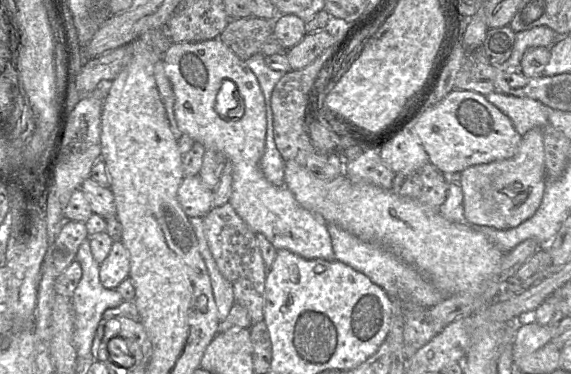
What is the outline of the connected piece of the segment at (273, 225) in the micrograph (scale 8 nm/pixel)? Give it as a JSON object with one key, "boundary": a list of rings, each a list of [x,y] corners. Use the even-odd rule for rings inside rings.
{"boundary":[[[220,38],[205,40],[201,42],[183,42],[183,43],[174,43],[172,44],[169,49],[167,50],[166,54],[163,57],[164,60],[164,68],[165,72],[171,82],[173,87],[173,91],[175,94],[175,105],[174,105],[174,114],[177,125],[181,130],[182,134],[187,134],[190,136],[195,142],[201,143],[205,150],[214,150],[221,152],[226,157],[227,161],[231,164],[232,167],[232,176],[233,176],[233,185],[232,185],[232,194],[229,199],[229,203],[232,205],[236,213],[239,217],[256,233],[264,235],[268,241],[273,245],[276,251],[281,249],[286,249],[292,252],[295,255],[298,255],[304,259],[311,260],[311,259],[323,259],[323,260],[333,260],[334,259],[334,252],[331,242],[331,237],[327,230],[327,223],[325,223],[320,217],[315,215],[314,213],[310,212],[309,210],[302,207],[298,201],[295,199],[292,192],[285,186],[275,186],[271,182],[269,182],[266,177],[264,176],[261,168],[260,168],[260,160],[263,156],[264,149],[265,149],[265,140],[266,140],[266,131],[267,131],[267,119],[266,119],[266,108],[265,108],[265,100],[264,96],[258,82],[256,75],[253,71],[249,68],[246,62],[240,59],[233,50],[231,50]],[[226,79],[232,80],[239,91],[239,95],[242,97],[243,104],[244,104],[244,113],[240,118],[232,117],[232,110],[229,111],[229,115],[227,117],[220,116],[215,108],[215,100],[216,95],[222,85],[222,82]]]}

